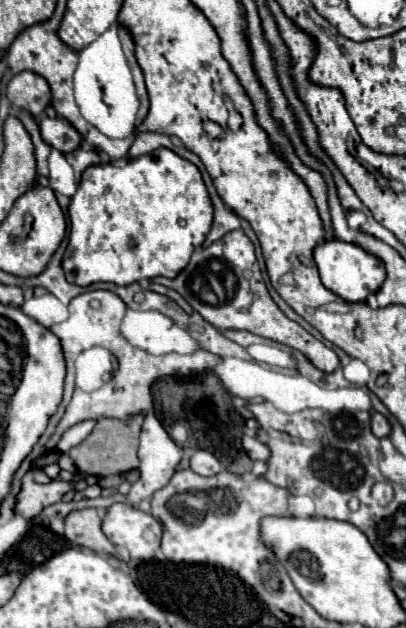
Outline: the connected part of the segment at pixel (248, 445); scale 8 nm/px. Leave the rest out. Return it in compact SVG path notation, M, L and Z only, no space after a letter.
M245 434L245 436L243 436L243 448L245 448L245 452L249 454L251 460L267 462L269 456L271 456L269 448L267 448L259 438L255 438L255 436L247 436L247 434Z

